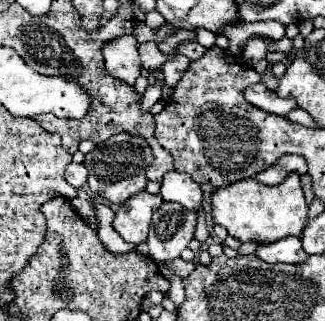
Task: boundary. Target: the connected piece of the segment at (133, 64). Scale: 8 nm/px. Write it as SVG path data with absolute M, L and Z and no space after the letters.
M123 36L115 42L109 42L109 46L103 46L107 72L131 86L141 74L141 60L137 48L139 42L133 36Z

